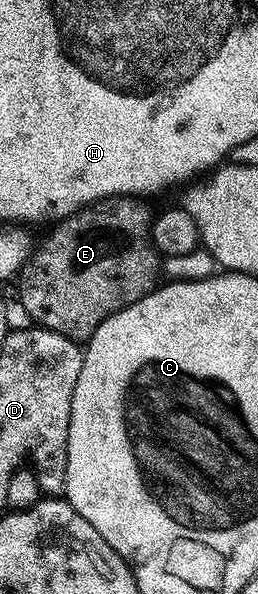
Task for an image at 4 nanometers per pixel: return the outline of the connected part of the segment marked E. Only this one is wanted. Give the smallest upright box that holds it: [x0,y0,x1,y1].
[17,195,161,341]

